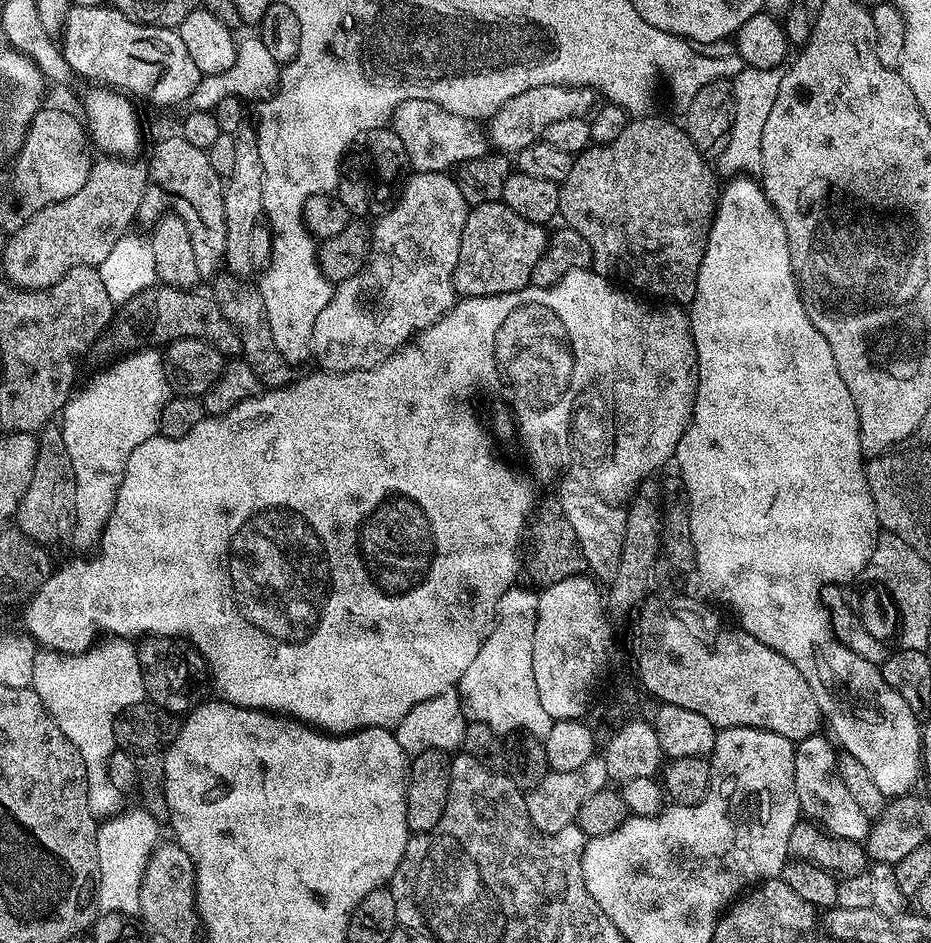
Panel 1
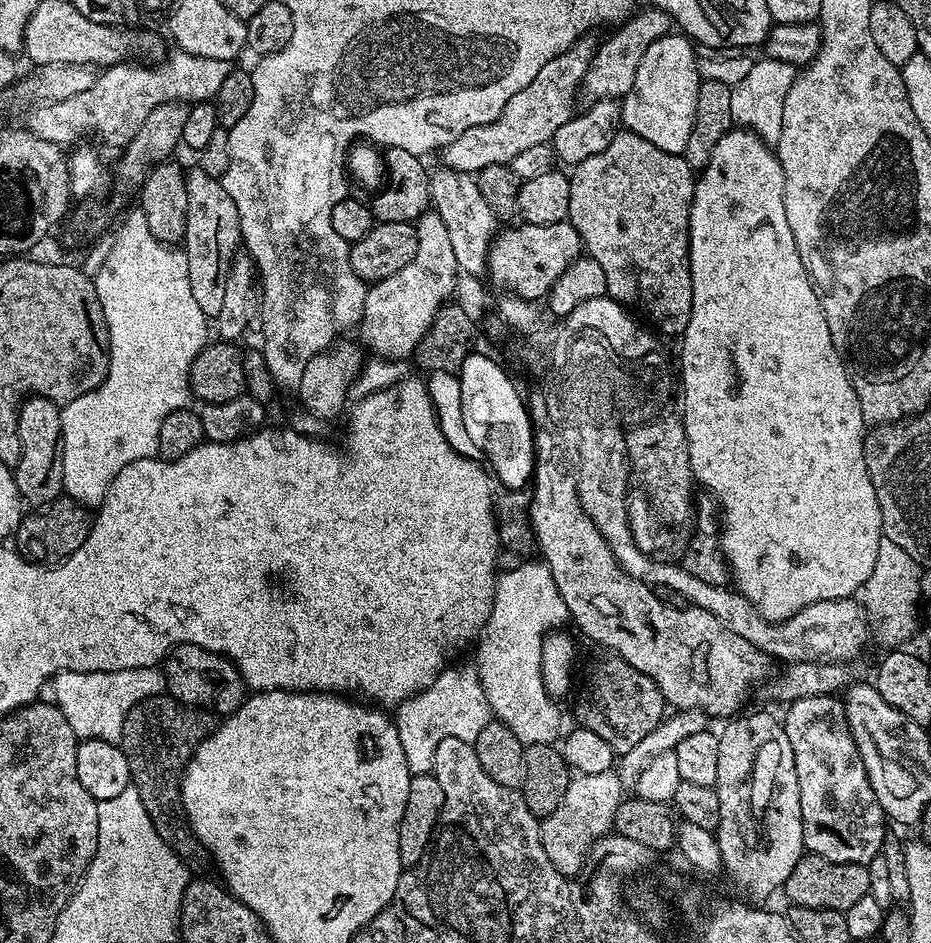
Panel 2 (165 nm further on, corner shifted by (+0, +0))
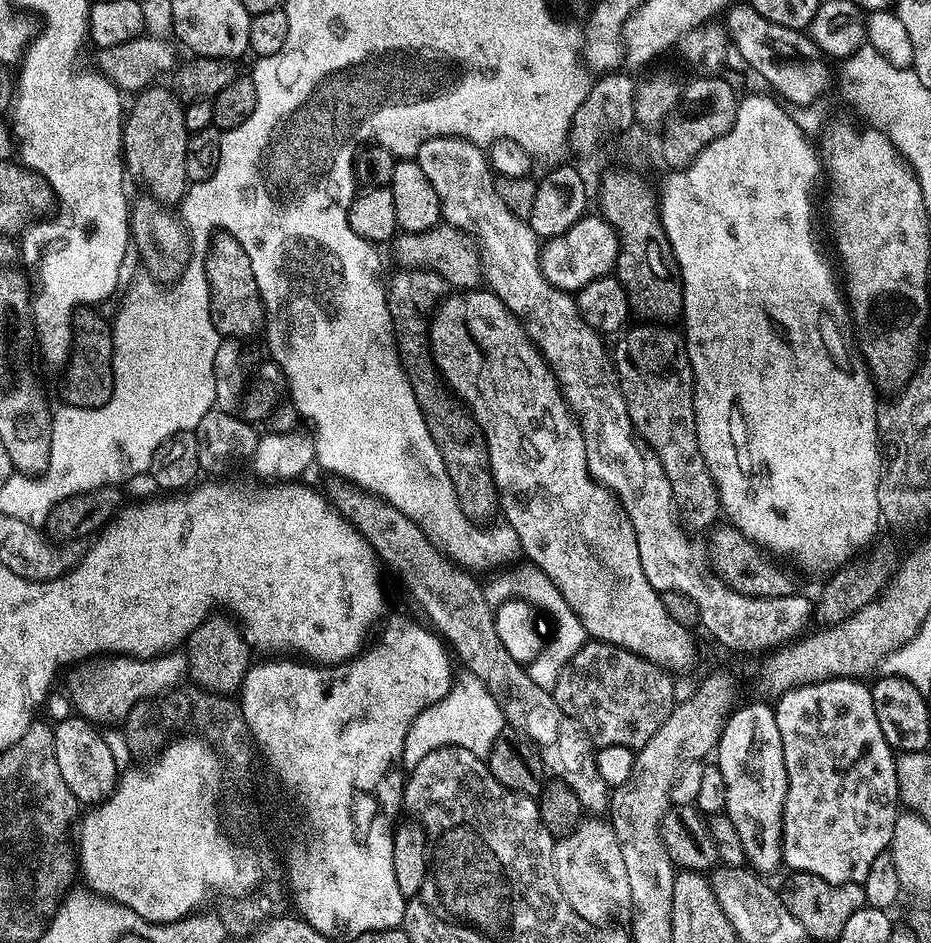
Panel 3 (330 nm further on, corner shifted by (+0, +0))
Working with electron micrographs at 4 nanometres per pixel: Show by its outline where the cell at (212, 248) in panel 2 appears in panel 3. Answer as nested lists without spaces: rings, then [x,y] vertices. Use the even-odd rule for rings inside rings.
[[[217,231],[209,239],[204,254],[203,283],[208,286],[206,312],[210,317],[211,327],[219,330],[221,337],[241,338],[252,336],[266,324],[266,301],[260,297],[258,282],[250,266],[246,250],[229,232]]]

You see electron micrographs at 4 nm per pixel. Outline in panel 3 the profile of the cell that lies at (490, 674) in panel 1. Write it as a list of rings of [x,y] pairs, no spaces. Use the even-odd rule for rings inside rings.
[[[524,562],[521,568],[516,567],[512,566],[501,571],[497,575],[501,576],[492,585],[490,583],[487,585],[488,600],[494,606],[499,606],[507,600],[526,600],[539,611],[541,608],[552,619],[552,624],[556,627],[556,633],[553,634],[552,641],[549,644],[547,641],[541,647],[535,660],[527,665],[530,678],[534,678],[534,682],[538,686],[552,690],[556,687],[560,673],[567,668],[568,663],[574,658],[574,654],[578,654],[578,650],[582,650],[582,646],[589,643],[590,637],[582,626],[580,619],[574,614],[574,610],[570,610],[566,598],[562,598],[562,594],[554,586],[554,582],[550,582],[550,578],[546,578],[542,569],[531,562]]]

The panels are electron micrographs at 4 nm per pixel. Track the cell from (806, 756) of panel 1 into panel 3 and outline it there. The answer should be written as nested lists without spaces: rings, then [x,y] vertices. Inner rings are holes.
[[[823,680],[817,684],[807,684],[786,693],[775,701],[774,711],[778,722],[778,734],[782,738],[784,761],[788,770],[788,803],[784,814],[784,858],[792,872],[818,874],[818,878],[826,878],[831,884],[863,884],[870,865],[878,854],[889,851],[895,820],[902,812],[900,791],[898,790],[898,774],[896,773],[897,757],[894,749],[886,742],[882,734],[882,726],[878,726],[878,714],[874,714],[872,689],[860,680]]]

